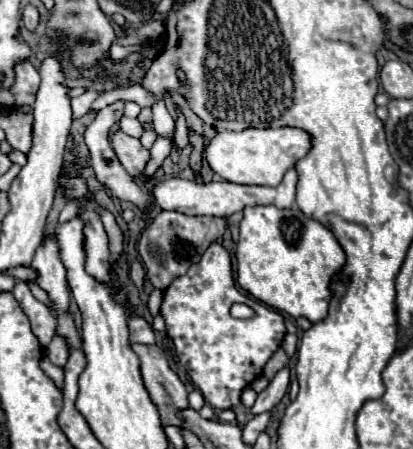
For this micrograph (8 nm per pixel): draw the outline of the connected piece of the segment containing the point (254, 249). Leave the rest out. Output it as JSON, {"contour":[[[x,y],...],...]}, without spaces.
{"contour":[[[274,205],[268,207],[246,207],[244,217],[240,221],[240,239],[236,245],[236,261],[238,261],[238,283],[244,291],[252,293],[256,299],[274,307],[280,313],[288,313],[292,317],[306,317],[312,323],[324,319],[328,315],[330,301],[330,277],[342,269],[344,251],[334,237],[334,233],[316,219],[306,217],[298,207],[296,209],[278,209]]]}

